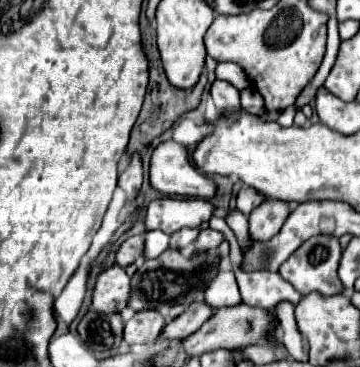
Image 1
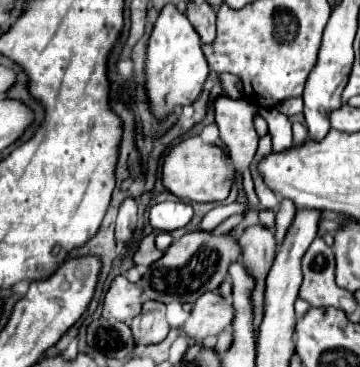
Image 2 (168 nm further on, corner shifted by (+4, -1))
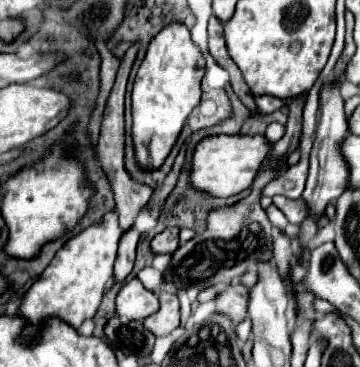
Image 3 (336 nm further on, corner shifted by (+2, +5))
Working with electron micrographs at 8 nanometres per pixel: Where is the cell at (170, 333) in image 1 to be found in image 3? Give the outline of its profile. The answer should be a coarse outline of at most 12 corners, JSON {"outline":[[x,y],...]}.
{"outline":[[229,284],[215,298],[215,312],[239,324],[247,316],[247,288]]}

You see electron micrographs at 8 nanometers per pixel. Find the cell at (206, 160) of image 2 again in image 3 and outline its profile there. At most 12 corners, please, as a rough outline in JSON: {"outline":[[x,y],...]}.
{"outline":[[205,136],[189,184],[211,196],[247,190],[265,136]]}

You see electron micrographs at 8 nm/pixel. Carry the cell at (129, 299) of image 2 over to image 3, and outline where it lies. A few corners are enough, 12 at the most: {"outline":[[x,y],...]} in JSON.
{"outline":[[139,278],[115,296],[117,316],[143,320],[159,302]]}

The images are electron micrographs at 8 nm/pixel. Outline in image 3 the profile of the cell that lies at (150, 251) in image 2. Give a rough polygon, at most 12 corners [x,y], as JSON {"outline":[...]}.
{"outline":[[165,228],[151,240],[155,254],[179,246],[179,228]]}

